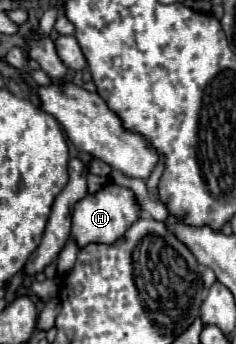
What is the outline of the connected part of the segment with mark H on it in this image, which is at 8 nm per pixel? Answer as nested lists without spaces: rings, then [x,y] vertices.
[[[107,184],[99,192],[87,194],[75,204],[75,210],[71,214],[71,236],[77,240],[79,246],[85,246],[89,242],[111,244],[125,234],[125,230],[139,218],[139,214],[141,214],[141,208],[135,202],[135,196],[129,188]]]

